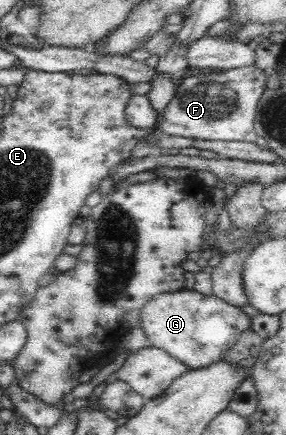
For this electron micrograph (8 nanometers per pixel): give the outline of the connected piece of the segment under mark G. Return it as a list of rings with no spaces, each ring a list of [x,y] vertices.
[[[196,290],[162,292],[149,299],[141,310],[140,328],[144,331],[148,345],[167,351],[174,359],[185,363],[190,369],[200,369],[222,360],[236,343],[238,335],[249,330],[251,318],[240,307],[226,303],[213,294],[205,295]]]

